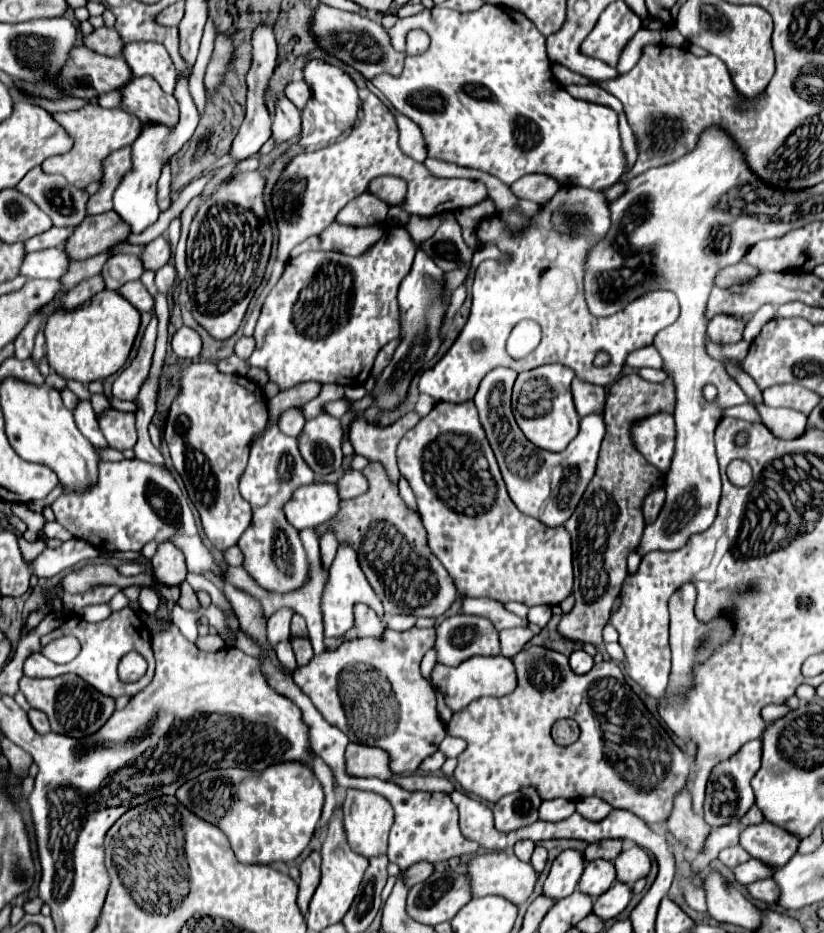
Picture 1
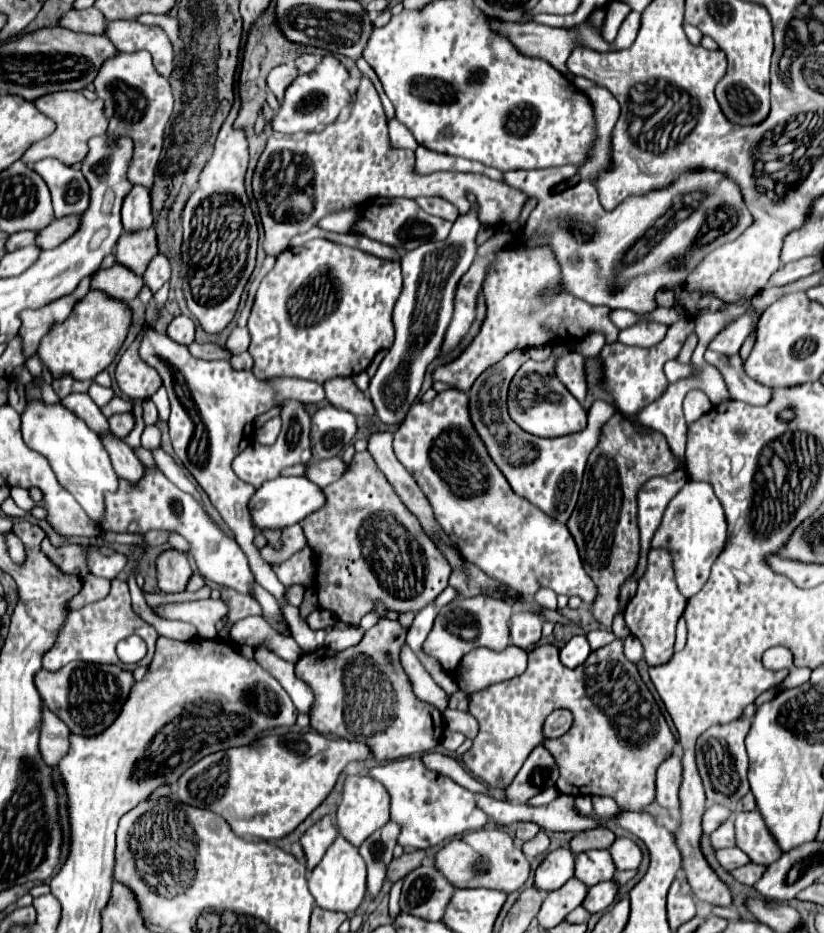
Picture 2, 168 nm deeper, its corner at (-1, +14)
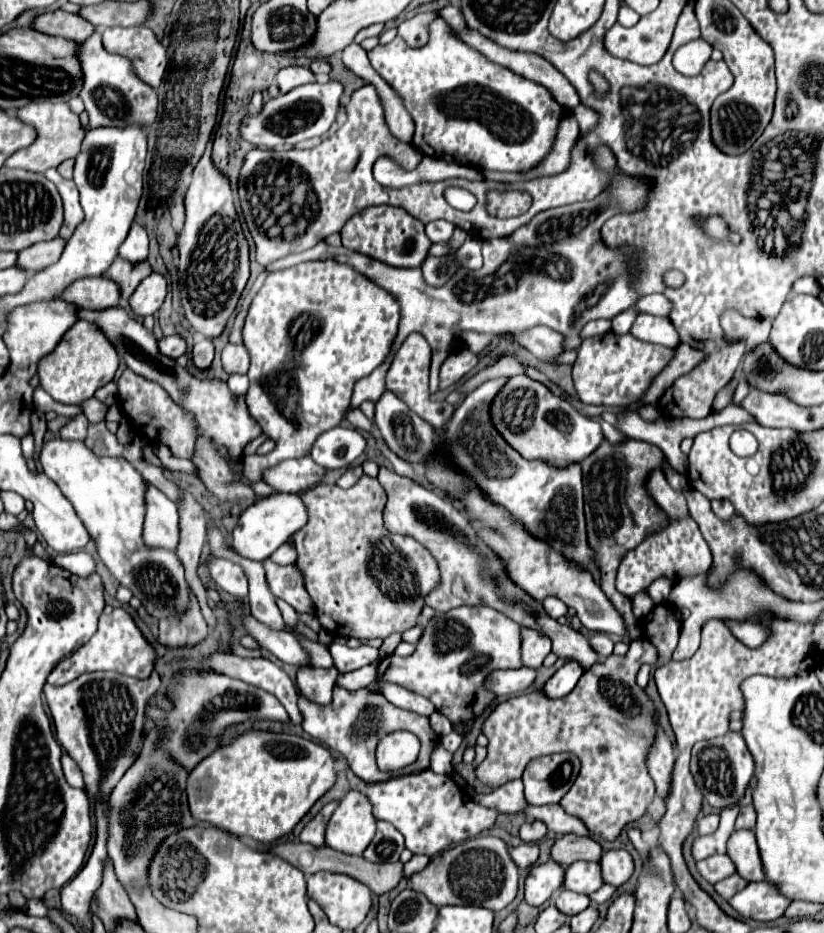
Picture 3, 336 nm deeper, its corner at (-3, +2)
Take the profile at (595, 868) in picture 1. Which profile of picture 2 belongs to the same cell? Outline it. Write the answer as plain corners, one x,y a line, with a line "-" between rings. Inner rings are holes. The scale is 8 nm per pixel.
607,849
603,851
585,851
577,855
575,861
575,877
583,881
587,887
593,887
601,881
609,881
615,875
615,863

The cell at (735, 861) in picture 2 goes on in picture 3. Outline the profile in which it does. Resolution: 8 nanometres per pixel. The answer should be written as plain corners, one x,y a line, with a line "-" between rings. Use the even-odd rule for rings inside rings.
711,855
707,859
697,861
695,865
697,865
697,871
701,873
701,877
709,883
721,881
723,877
729,877
731,873
735,873
735,867
727,855

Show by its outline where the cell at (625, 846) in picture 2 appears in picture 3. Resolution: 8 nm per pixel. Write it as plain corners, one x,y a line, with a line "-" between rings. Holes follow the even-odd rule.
623,849
607,851
601,857
599,865
601,865
601,873
603,873
603,883
609,883
613,887
623,885
633,873
633,859

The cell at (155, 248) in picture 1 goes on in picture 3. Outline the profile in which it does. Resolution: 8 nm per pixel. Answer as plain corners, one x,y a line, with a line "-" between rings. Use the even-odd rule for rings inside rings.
117,257
111,267
107,269
107,273
103,273
107,279
115,281
121,289
121,299
123,303
127,303
127,299
131,297
131,293
135,291
135,287
151,273
151,267
147,261
143,261
141,265
131,265
129,261
123,261
121,257

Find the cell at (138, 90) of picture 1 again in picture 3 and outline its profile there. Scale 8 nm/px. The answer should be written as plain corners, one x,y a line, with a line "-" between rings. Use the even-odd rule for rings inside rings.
93,33
83,43
77,45
77,57
83,71
83,89
79,93
85,103
85,111
89,113
89,127
103,125
151,125
157,117
157,93
153,87
143,85
135,73
131,73
131,65
127,65
125,57
107,53
101,45
101,33

